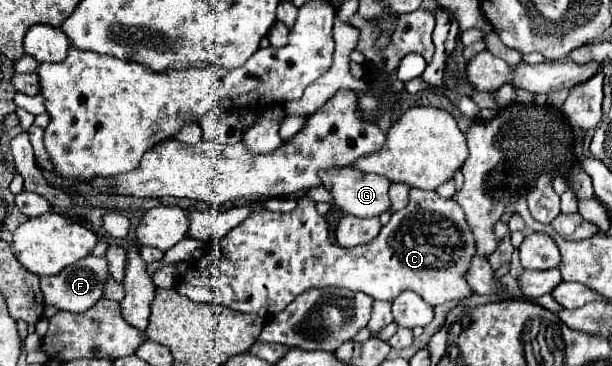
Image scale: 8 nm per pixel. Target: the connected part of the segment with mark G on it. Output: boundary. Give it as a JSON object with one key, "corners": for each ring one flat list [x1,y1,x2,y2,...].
{"corners":[[351,168,325,170,321,184,333,198,333,208,341,214,371,218,389,208,387,190,391,182,379,174,361,174]]}

